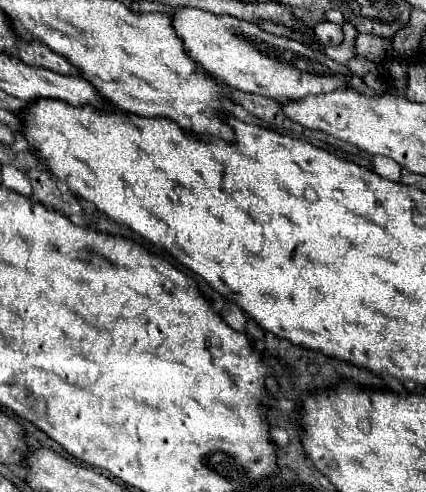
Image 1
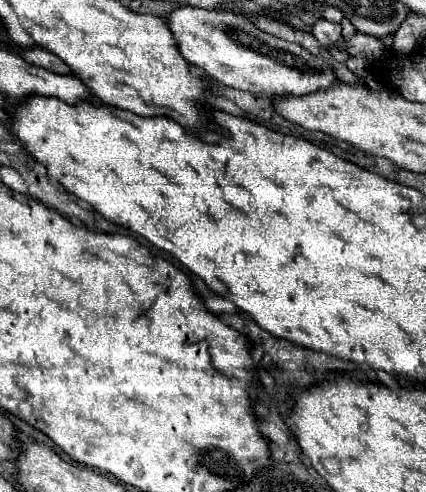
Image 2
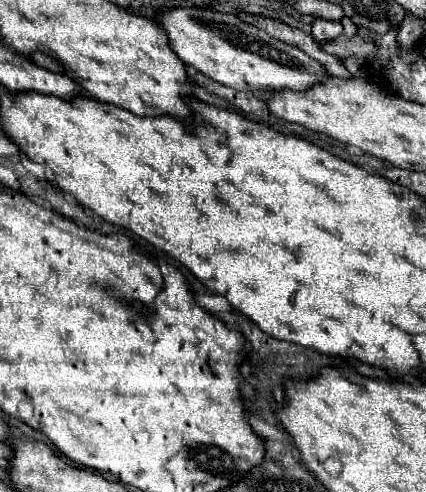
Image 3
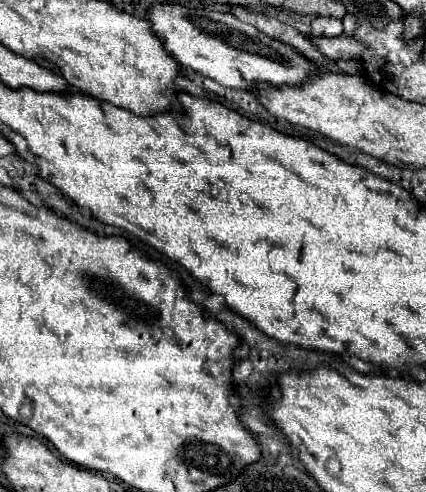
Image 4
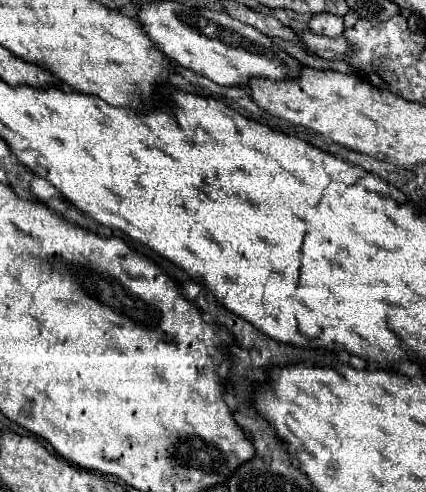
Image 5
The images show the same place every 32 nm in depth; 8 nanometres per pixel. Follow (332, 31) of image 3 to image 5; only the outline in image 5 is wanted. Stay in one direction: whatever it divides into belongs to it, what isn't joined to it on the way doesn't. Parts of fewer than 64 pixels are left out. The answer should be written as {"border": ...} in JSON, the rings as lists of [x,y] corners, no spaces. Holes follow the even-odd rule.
{"border":[[[330,12],[314,14],[310,20],[310,30],[324,36],[340,36],[344,32],[344,18]]]}

